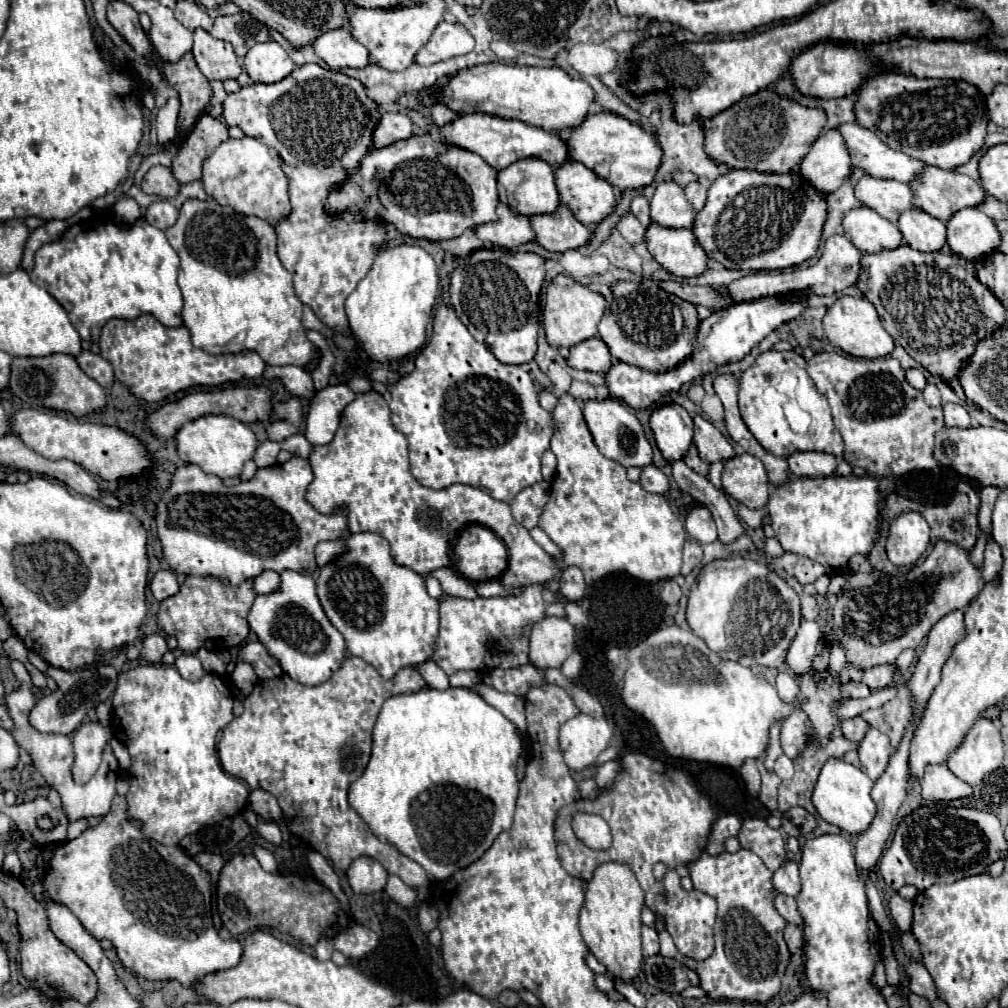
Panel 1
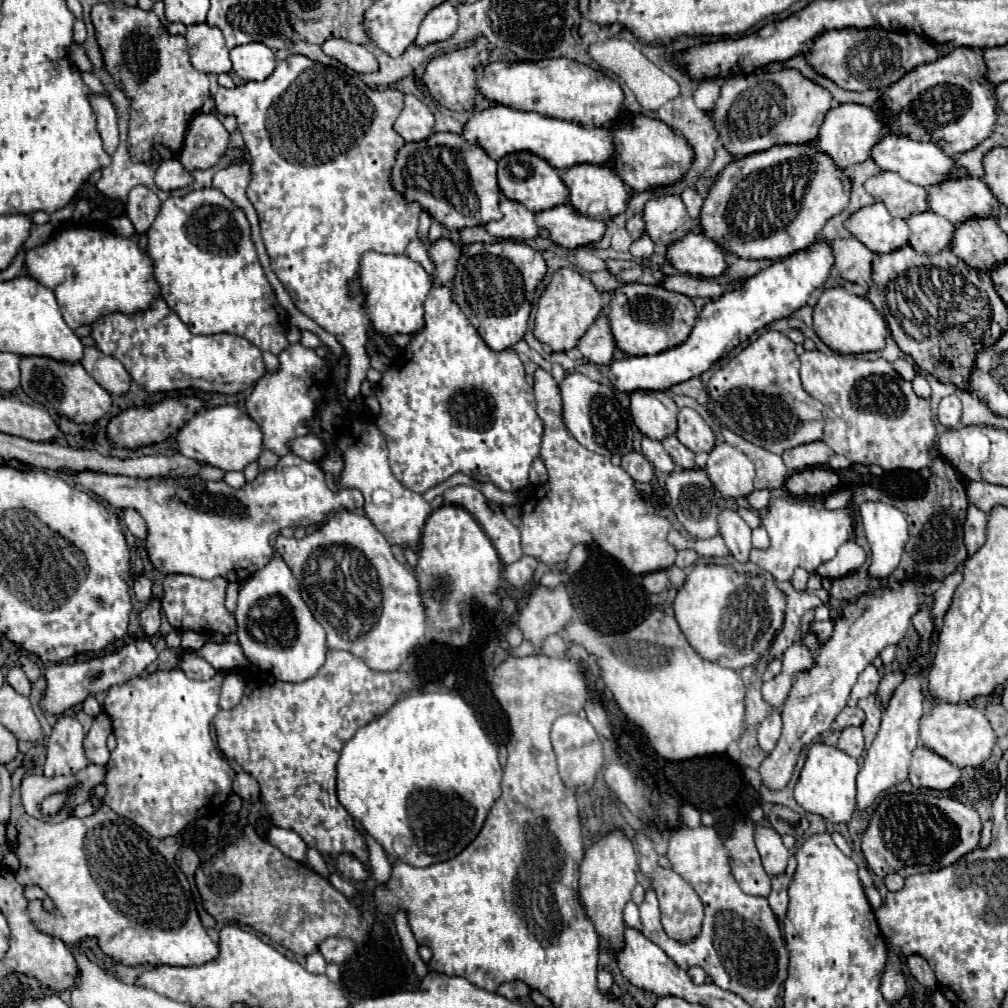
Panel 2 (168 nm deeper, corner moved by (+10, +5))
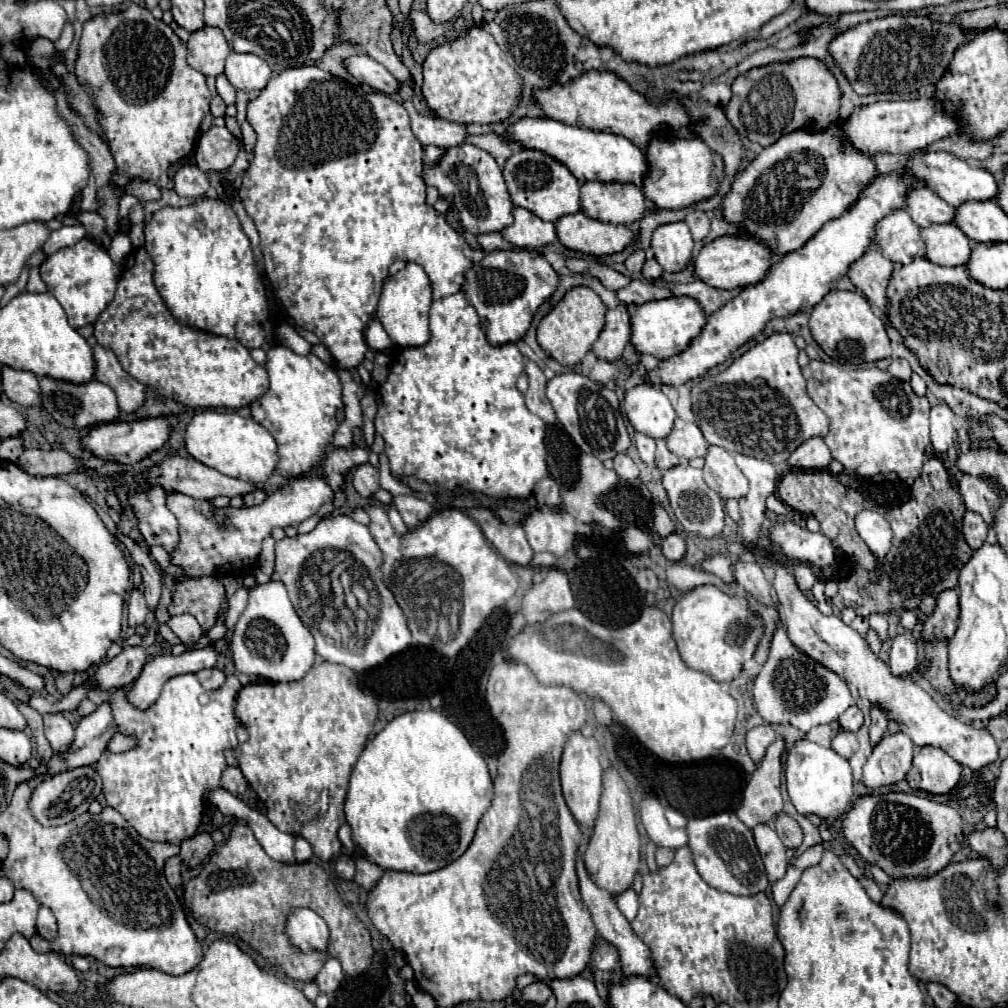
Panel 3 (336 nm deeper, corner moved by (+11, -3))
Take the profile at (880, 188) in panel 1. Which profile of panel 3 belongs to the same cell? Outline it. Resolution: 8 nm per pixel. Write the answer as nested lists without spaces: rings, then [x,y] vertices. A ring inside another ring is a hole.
[[[917,188],[917,192],[909,192],[909,200],[905,200],[903,210],[909,212],[913,222],[921,228],[927,228],[931,224],[951,222],[955,216],[955,208],[943,202],[929,188]]]

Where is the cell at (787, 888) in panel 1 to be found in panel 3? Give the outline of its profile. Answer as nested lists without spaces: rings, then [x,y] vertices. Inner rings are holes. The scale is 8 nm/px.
[[[757,824],[753,828],[755,834],[755,844],[763,856],[763,864],[765,864],[765,872],[769,882],[777,882],[781,876],[785,876],[787,870],[787,856],[785,856],[785,846],[779,840],[777,832],[773,828],[769,828],[767,824]]]

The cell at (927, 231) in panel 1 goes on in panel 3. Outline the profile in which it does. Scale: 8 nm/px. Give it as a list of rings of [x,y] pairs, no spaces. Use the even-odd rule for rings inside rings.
[[[933,224],[933,228],[921,230],[925,240],[925,258],[941,266],[967,264],[973,242],[955,224]]]

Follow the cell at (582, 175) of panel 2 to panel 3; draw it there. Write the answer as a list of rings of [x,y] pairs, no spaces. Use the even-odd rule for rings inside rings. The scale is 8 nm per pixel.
[[[583,182],[581,184],[581,212],[585,216],[609,222],[629,224],[637,222],[647,210],[645,196],[635,184],[621,182]]]

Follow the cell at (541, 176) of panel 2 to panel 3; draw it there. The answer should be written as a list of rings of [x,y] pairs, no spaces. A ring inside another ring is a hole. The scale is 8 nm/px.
[[[519,150],[503,166],[503,178],[515,206],[529,208],[541,220],[555,222],[565,214],[575,214],[579,206],[579,182],[557,160],[539,150]]]

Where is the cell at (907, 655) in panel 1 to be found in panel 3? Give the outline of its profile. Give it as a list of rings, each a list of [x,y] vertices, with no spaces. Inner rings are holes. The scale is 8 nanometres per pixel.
[[[871,614],[871,616],[869,616],[869,624],[871,624],[871,630],[877,632],[879,640],[881,640],[881,642],[887,642],[887,638],[889,638],[887,618],[885,618],[883,614]]]

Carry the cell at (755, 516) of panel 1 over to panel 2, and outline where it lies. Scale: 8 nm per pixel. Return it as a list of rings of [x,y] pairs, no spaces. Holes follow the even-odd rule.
[[[756,490],[756,492],[752,492],[750,496],[748,496],[748,504],[754,508],[754,510],[764,510],[766,506],[768,506],[768,502],[770,502],[770,492],[768,490]]]

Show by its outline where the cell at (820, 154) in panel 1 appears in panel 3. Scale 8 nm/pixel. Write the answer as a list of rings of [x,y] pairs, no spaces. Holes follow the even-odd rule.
[[[919,98],[909,102],[875,102],[855,108],[841,128],[845,128],[845,136],[849,136],[849,144],[853,144],[853,148],[869,152],[869,156],[877,156],[881,152],[911,154],[915,150],[923,150],[939,138],[957,134],[961,130],[961,122],[941,112],[935,100]]]

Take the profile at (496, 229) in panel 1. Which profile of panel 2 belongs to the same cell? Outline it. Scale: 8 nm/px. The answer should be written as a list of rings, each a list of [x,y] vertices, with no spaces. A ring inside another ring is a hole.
[[[504,198],[500,208],[504,216],[496,222],[486,224],[486,230],[492,236],[502,238],[502,240],[528,240],[528,238],[538,236],[540,228],[536,224],[534,212],[530,212],[524,204]]]

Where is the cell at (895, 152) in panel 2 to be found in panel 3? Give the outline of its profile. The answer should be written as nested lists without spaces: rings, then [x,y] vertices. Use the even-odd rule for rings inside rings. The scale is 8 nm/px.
[[[915,152],[905,162],[905,168],[909,168],[913,176],[921,176],[929,190],[937,192],[937,196],[953,206],[959,206],[967,200],[989,200],[997,194],[997,182],[985,168],[975,168],[949,152]]]

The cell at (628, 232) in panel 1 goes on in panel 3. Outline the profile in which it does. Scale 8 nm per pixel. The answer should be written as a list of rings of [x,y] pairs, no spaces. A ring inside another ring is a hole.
[[[649,254],[647,256],[647,260],[645,260],[645,264],[643,264],[643,270],[641,270],[641,274],[647,278],[647,280],[651,280],[651,278],[659,278],[661,276],[661,272],[663,272],[663,268],[657,264],[657,260]]]

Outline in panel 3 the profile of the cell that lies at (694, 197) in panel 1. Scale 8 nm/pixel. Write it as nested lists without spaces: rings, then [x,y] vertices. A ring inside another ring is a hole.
[[[693,210],[687,214],[685,222],[689,224],[691,228],[691,234],[693,234],[693,240],[701,240],[707,236],[709,232],[709,218],[705,212],[699,212],[699,210]]]

